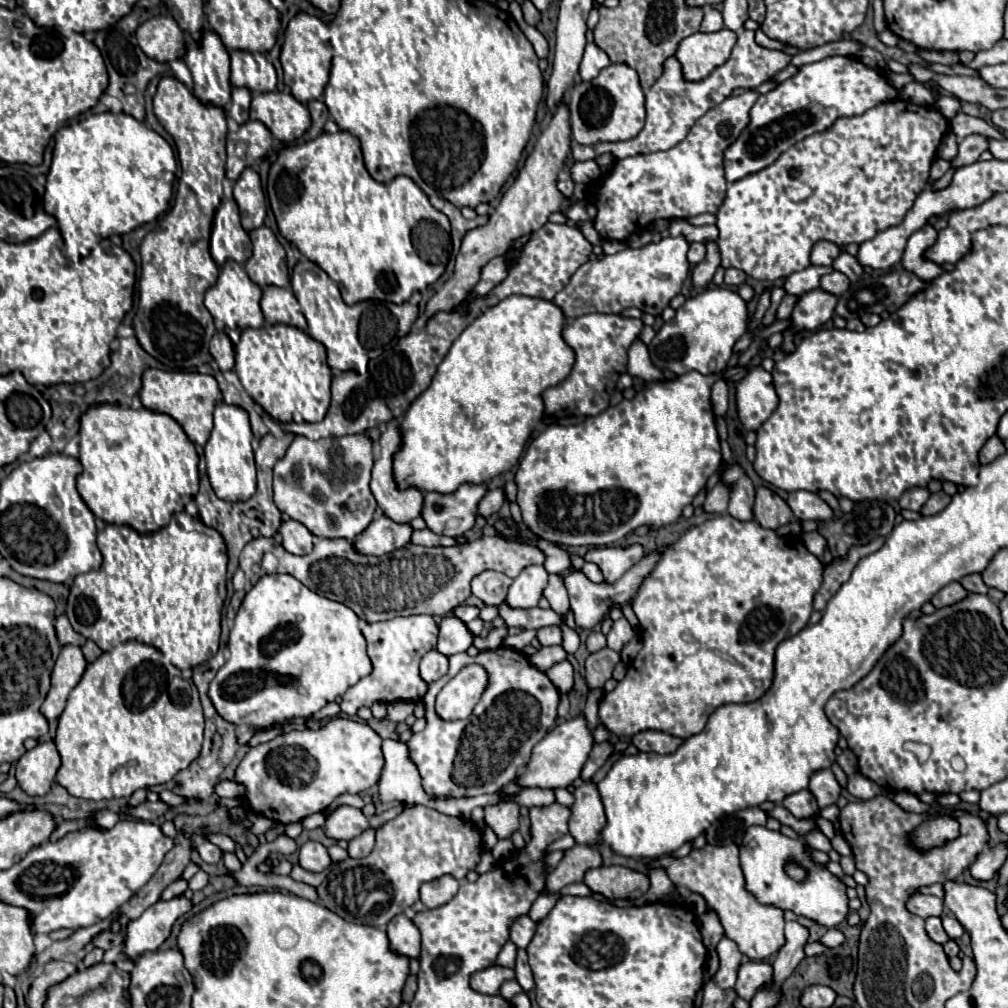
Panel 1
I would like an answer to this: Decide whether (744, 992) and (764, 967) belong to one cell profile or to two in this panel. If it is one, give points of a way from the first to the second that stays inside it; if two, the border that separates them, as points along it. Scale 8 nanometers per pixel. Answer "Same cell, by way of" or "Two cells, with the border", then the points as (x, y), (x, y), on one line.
Same cell, by way of (756, 975)

